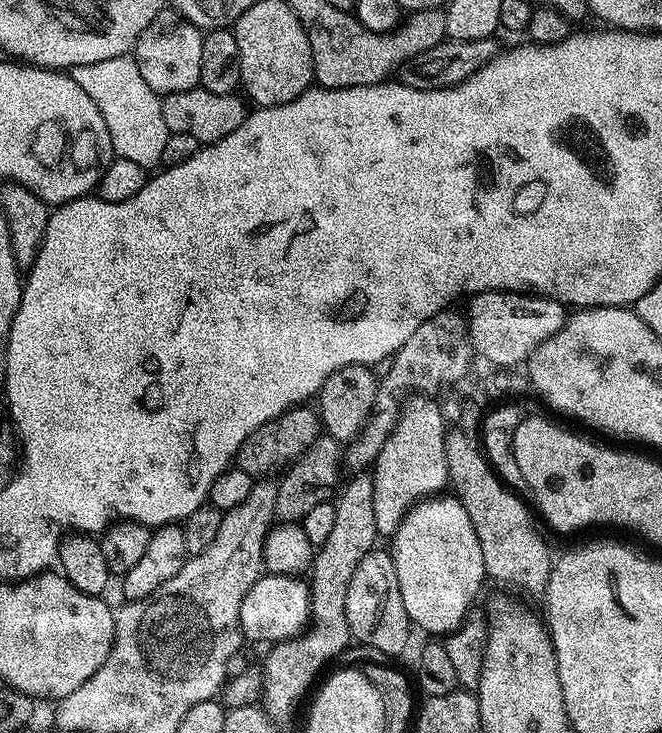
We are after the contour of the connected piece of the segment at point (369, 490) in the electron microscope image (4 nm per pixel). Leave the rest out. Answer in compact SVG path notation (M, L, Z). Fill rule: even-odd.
M356 474L352 481L345 483L339 489L335 497L336 513L334 514L334 526L331 533L315 549L312 567L310 569L310 587L312 590L312 615L310 617L310 630L296 637L295 640L285 640L277 643L276 648L268 656L268 661L262 664L264 674L263 703L277 717L284 716L304 695L312 683L317 683L316 675L323 664L328 664L347 644L352 640L352 631L348 629L346 618L346 590L350 590L350 578L354 578L354 570L358 570L358 562L366 558L366 554L377 547L378 533L374 522L374 482L371 475Z

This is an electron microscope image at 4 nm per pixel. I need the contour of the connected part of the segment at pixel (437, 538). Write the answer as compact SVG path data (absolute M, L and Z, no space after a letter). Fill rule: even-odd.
M451 495L425 498L404 516L390 544L409 621L424 632L432 632L428 634L456 631L469 615L468 607L475 602L480 587L486 584L482 546L478 546L470 514Z

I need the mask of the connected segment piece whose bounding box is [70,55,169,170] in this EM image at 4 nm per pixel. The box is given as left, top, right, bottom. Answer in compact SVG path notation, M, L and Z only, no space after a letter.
M131 55L106 58L106 62L71 69L70 75L90 94L94 106L98 106L110 130L113 153L145 170L155 169L160 164L169 130L162 119L161 97L146 86L146 78L142 78L142 70L138 70L135 59Z

